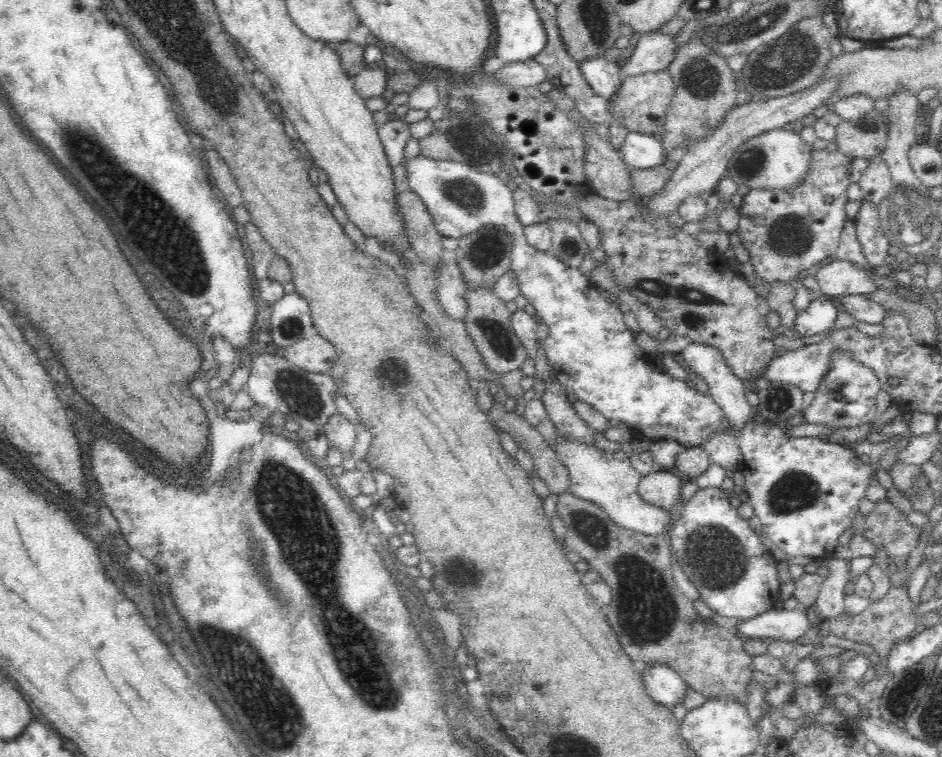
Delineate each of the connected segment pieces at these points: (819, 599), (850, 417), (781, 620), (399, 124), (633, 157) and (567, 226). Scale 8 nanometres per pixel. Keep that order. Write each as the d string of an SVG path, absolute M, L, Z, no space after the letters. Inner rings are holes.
M835 556L828 557L822 586L815 600L815 608L819 618L825 621L829 618L834 618L842 615L844 612L843 598L844 586L850 578L850 561L836 558Z
M845 348L830 352L830 368L822 376L822 384L814 392L813 402L800 415L799 421L807 424L825 424L829 428L841 429L870 424L875 420L876 398L881 383L875 372L857 362Z
M775 608L763 612L758 616L742 620L734 629L738 636L747 639L796 641L802 634L806 634L810 622L804 608L794 610L777 610Z
M399 118L384 122L376 130L391 167L395 167L396 164L402 165L402 160L405 160L402 152L404 152L406 140L411 136L408 126L410 123Z
M628 132L618 153L624 164L637 168L662 165L662 160L666 158L659 139L641 132Z
M553 218L546 223L552 237L549 253L568 267L580 267L583 258L589 252L589 246L576 223L563 218Z

